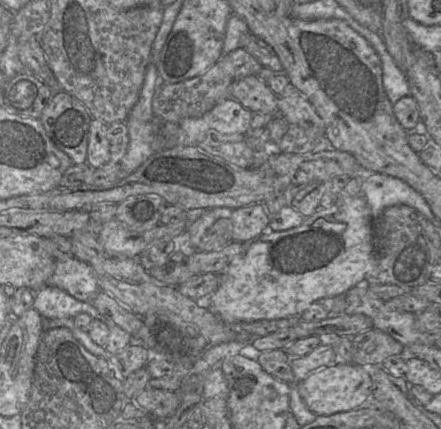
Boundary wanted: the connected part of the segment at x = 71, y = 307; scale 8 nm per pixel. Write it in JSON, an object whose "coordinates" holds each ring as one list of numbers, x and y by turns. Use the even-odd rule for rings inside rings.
{"coordinates":[[51,285,35,293,33,309,44,319,74,318,80,313,86,313,92,319,101,320,99,312,91,303,77,300,66,291]]}

